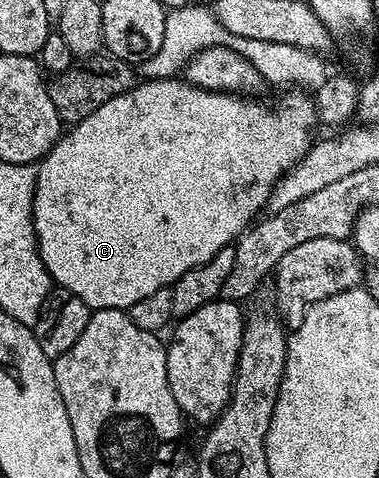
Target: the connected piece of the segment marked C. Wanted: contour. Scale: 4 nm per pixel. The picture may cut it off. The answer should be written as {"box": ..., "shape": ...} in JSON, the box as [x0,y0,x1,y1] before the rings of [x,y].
{"box":[33,78,319,310],"shape":[[[181,78],[146,80],[144,82],[134,83],[133,87],[128,88],[123,94],[111,98],[111,102],[103,102],[103,106],[99,106],[99,110],[95,110],[95,114],[83,118],[83,122],[72,125],[72,127],[58,139],[57,143],[53,145],[53,149],[50,150],[49,155],[44,156],[37,164],[37,185],[35,186],[35,194],[33,195],[33,225],[35,226],[35,234],[37,235],[37,249],[43,258],[43,266],[47,266],[49,277],[52,278],[54,285],[56,285],[57,288],[65,288],[71,294],[75,294],[75,298],[83,298],[83,302],[87,302],[87,306],[90,310],[96,310],[98,308],[120,308],[122,310],[127,310],[131,306],[135,306],[135,302],[139,302],[139,298],[147,298],[147,294],[155,294],[155,290],[172,286],[180,276],[187,274],[187,270],[191,270],[195,266],[203,266],[203,262],[211,262],[211,258],[215,258],[215,254],[219,254],[219,250],[230,247],[230,245],[236,241],[237,237],[266,211],[269,199],[273,196],[273,187],[276,186],[278,182],[305,157],[309,149],[313,147],[315,143],[313,127],[318,127],[319,124],[317,105],[314,97],[310,95],[310,93],[308,96],[305,92],[289,92],[278,102],[275,108],[268,108],[267,105],[260,104],[259,101],[253,99],[257,98],[246,98],[244,95],[231,92],[212,92],[206,88],[195,88],[192,84]]]}

